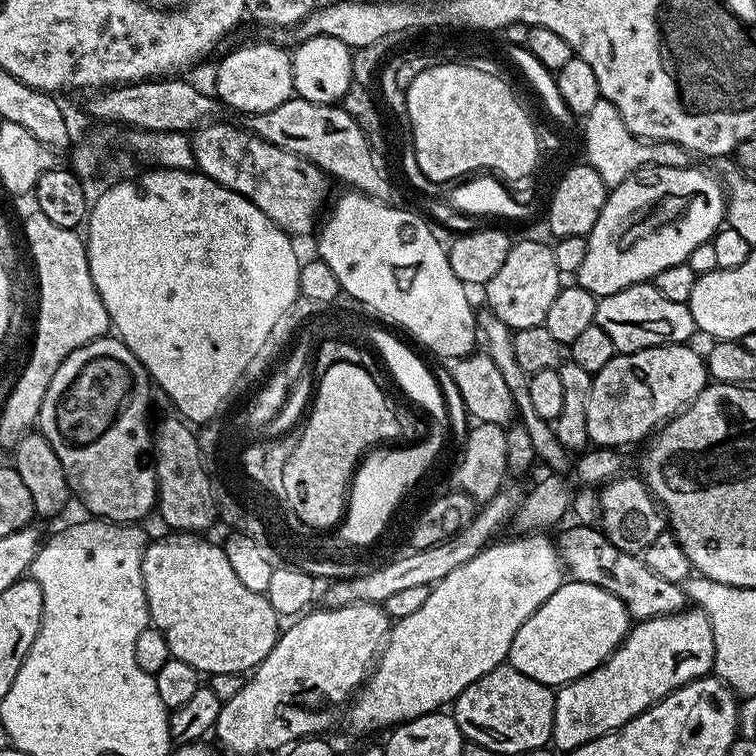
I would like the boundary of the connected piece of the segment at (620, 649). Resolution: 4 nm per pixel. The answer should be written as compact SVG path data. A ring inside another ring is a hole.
M685 610L669 616L659 616L633 623L623 642L609 654L604 663L599 664L593 672L588 672L584 676L579 676L577 680L563 685L556 692L551 739L555 751L571 754L575 748L581 748L584 744L616 728L621 728L626 722L645 712L651 704L657 704L662 697L669 696L673 688L681 688L683 684L709 675L713 671L713 662L712 623L708 621L704 612Z

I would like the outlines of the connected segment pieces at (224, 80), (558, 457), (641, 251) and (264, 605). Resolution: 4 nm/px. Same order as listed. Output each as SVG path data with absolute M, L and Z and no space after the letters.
M244 44L226 53L216 68L216 92L221 105L229 104L234 111L243 114L265 112L274 110L274 106L282 106L282 102L291 100L294 95L289 49L279 48L276 44Z
M487 306L481 308L482 310L479 309L476 312L476 327L489 358L494 362L494 366L498 366L498 370L502 370L502 379L506 381L506 386L510 390L512 401L516 407L515 415L518 417L519 427L524 428L526 434L530 434L530 442L534 442L536 459L541 465L549 464L552 467L549 469L556 474L567 473L567 468L568 471L570 468L570 453L562 446L562 442L558 442L555 427L549 421L538 418L538 414L534 410L530 399L529 373L524 372L522 366L518 366L518 358L514 355L513 329L508 328L506 322L502 322L502 318L495 316L491 308Z
M648 164L615 185L602 206L602 214L598 214L598 222L594 222L594 230L587 236L586 259L574 274L575 283L597 298L618 294L626 286L655 281L659 272L685 263L695 248L709 243L726 220L726 189L717 177L715 180L710 173L692 167Z
M190 532L164 534L161 540L147 545L144 550L142 574L148 615L158 631L164 633L175 659L194 666L201 674L251 673L270 654L282 624L270 606L267 595L242 586L234 574L219 543L211 544L203 535Z

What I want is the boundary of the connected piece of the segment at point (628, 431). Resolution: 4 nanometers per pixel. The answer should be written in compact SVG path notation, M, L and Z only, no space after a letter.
M663 344L637 352L621 352L593 375L590 402L586 402L589 441L598 448L617 450L623 449L623 444L643 441L683 412L709 383L705 357L688 344Z

